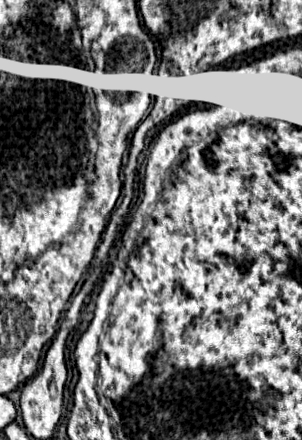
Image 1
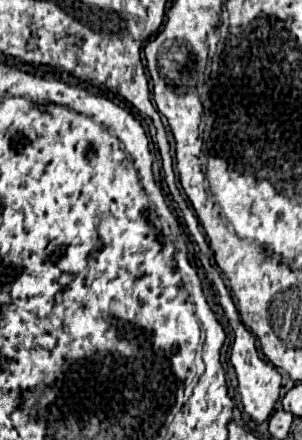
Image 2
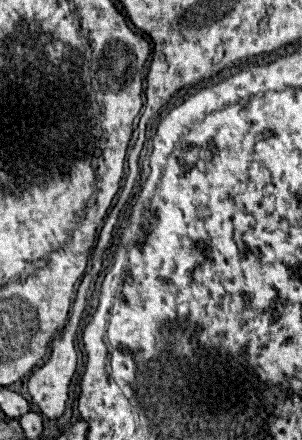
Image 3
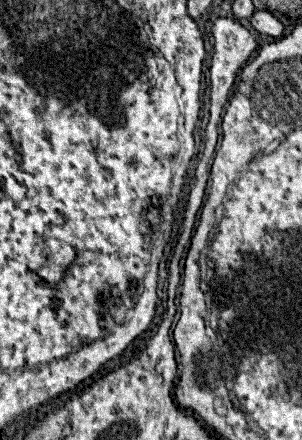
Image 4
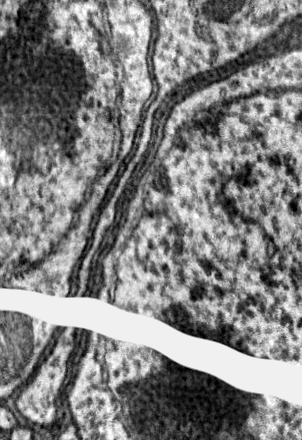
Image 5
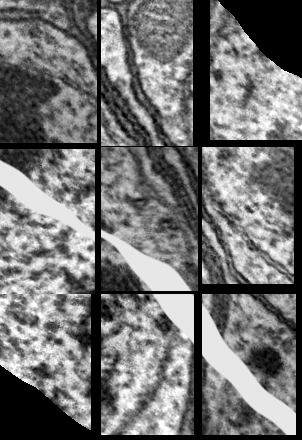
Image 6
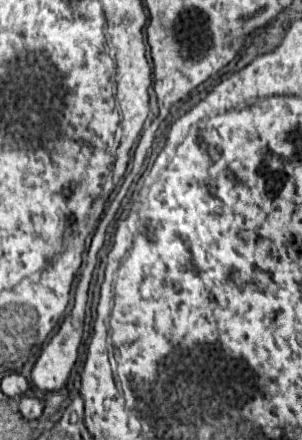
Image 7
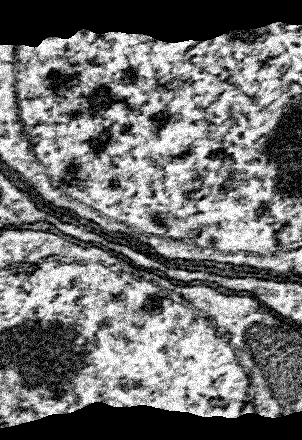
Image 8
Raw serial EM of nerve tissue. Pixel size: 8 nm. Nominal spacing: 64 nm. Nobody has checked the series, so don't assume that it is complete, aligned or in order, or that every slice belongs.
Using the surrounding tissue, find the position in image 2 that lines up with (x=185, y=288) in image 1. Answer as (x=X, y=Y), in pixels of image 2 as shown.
(x=114, y=273)

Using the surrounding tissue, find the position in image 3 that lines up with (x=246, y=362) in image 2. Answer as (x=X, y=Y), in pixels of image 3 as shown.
(x=61, y=366)

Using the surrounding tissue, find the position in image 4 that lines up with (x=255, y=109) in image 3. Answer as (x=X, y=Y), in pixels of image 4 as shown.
(x=62, y=343)

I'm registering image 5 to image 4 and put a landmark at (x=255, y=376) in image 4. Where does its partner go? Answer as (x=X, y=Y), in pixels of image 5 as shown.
(x=79, y=30)

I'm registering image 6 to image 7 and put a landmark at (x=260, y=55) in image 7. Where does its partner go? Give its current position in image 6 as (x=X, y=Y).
(x=189, y=413)

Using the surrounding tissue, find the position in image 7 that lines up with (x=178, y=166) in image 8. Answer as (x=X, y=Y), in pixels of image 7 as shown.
(x=203, y=251)

